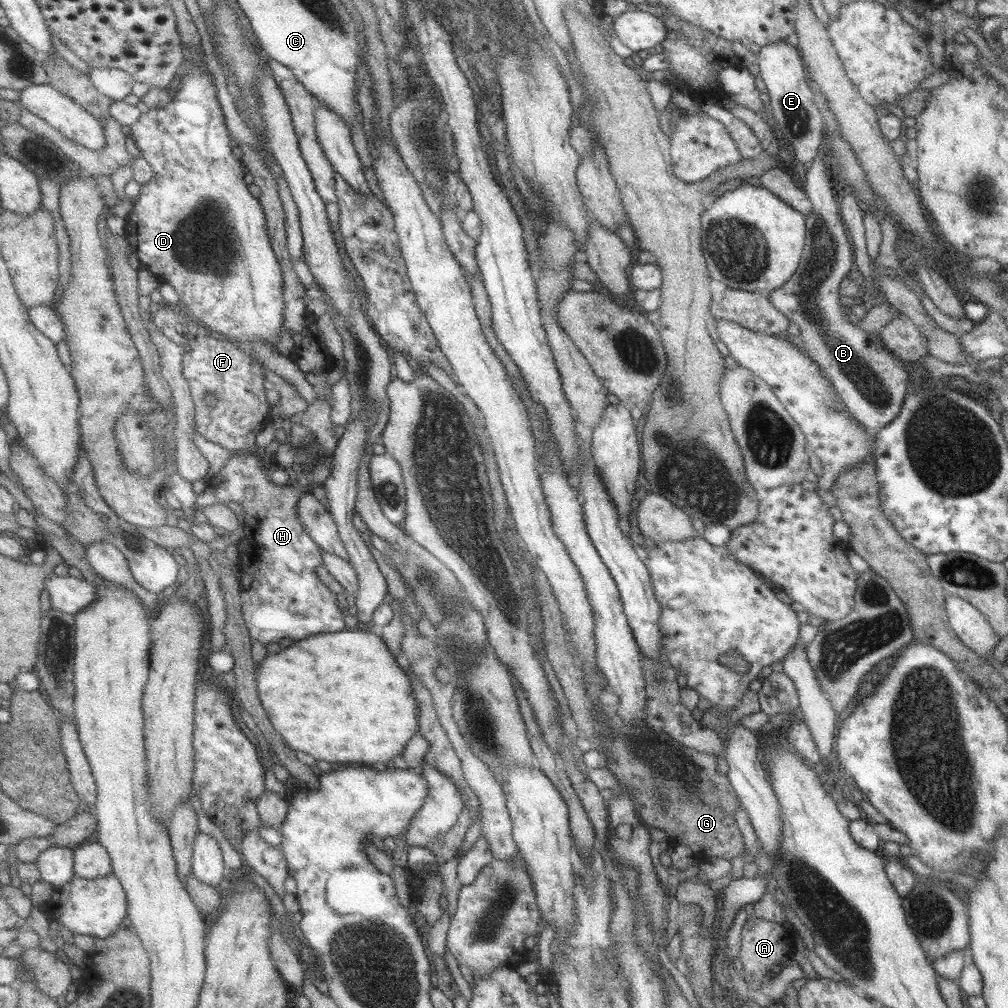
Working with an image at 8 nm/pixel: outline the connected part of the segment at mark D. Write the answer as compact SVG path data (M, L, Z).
M189 65L190 72L184 76L179 89L174 92L172 101L164 109L149 109L142 114L132 125L132 138L145 157L154 168L154 177L142 185L141 196L133 206L132 213L127 217L125 224L125 236L128 238L136 256L140 259L141 266L153 273L161 283L172 285L179 294L179 307L188 308L187 316L198 320L218 335L224 334L229 340L234 340L246 347L249 342L261 342L277 346L277 338L283 332L286 324L286 302L284 300L284 271L279 264L271 239L267 230L267 215L261 201L255 198L247 184L245 184L245 167L241 160L233 156L233 142L231 134L225 126L225 116L221 110L221 104L217 100L217 88L213 82L213 76L203 65Z

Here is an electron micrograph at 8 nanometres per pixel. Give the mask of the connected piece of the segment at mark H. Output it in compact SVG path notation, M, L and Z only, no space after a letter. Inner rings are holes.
M247 452L237 453L227 462L219 474L213 476L207 486L213 488L219 503L235 502L245 512L245 536L238 544L241 549L241 602L243 614L253 639L264 645L267 642L279 642L281 638L303 640L311 635L347 630L345 612L337 606L337 594L333 592L316 573L316 568L324 564L324 550L311 538L306 526L300 520L298 506L309 488L296 490L287 485L277 485L265 474L263 458Z

